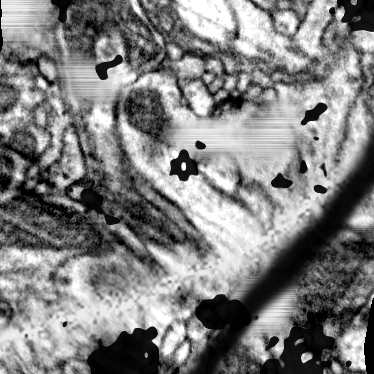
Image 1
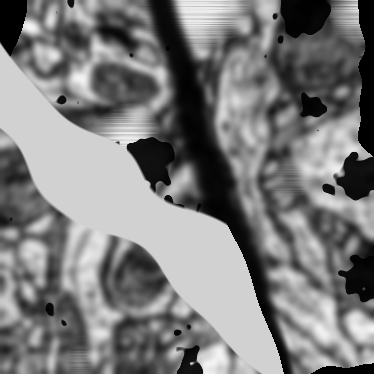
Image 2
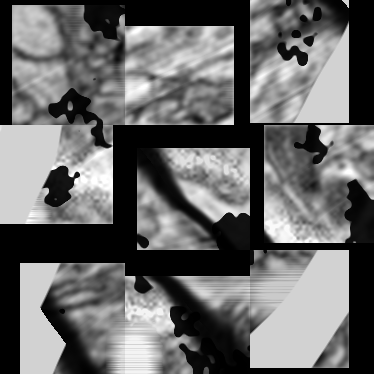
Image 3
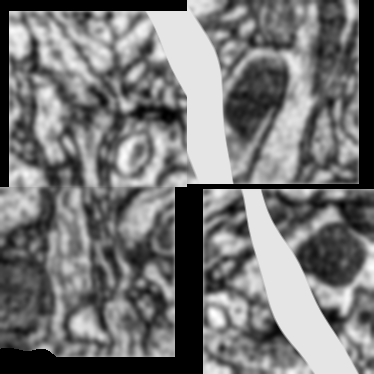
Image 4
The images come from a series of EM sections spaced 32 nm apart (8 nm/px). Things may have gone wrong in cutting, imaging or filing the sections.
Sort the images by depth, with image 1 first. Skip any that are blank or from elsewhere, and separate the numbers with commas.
1, 3, 2, 4

